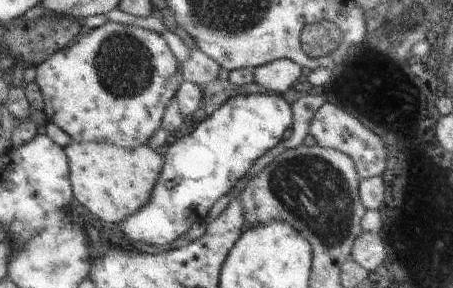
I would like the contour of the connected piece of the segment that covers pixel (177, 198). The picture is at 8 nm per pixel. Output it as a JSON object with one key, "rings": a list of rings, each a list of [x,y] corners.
{"rings":[[[254,93],[236,95],[226,101],[206,118],[192,118],[192,134],[188,132],[179,139],[172,139],[162,149],[163,169],[153,186],[150,200],[138,212],[127,216],[120,223],[122,236],[130,244],[154,244],[164,246],[180,238],[194,224],[205,222],[208,210],[226,196],[236,182],[246,176],[256,160],[272,150],[284,138],[284,132],[292,124],[290,105],[280,95]]]}

